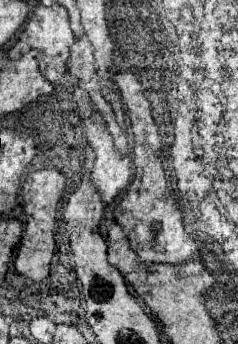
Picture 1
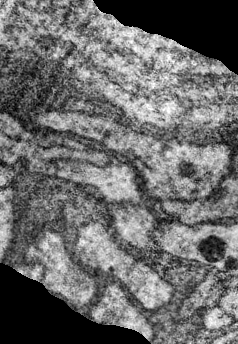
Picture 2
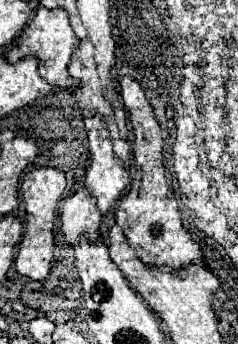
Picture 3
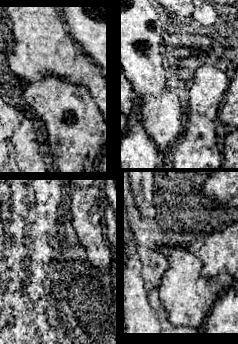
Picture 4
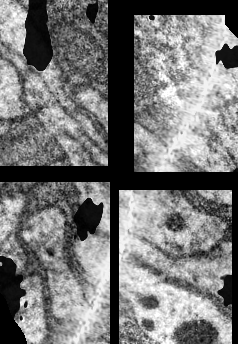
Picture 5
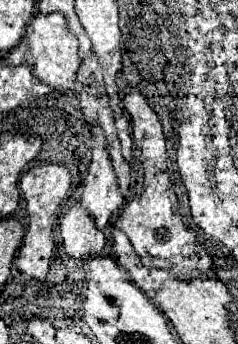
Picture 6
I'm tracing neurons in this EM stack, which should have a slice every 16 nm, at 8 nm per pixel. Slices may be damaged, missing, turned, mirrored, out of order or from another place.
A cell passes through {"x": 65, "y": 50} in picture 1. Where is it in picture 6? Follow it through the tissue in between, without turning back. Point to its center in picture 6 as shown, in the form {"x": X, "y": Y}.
{"x": 48, "y": 47}

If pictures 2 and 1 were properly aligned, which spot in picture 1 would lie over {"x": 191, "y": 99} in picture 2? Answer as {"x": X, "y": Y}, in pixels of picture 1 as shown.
{"x": 219, "y": 197}

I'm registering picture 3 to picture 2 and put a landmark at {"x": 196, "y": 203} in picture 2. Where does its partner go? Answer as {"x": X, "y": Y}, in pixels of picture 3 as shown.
{"x": 131, "y": 254}

